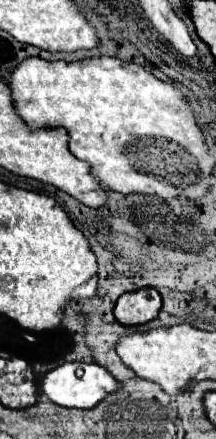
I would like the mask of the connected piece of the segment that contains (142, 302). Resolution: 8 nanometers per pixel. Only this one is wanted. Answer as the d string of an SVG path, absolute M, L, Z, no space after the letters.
M140 289L124 293L114 307L114 317L122 325L144 325L158 317L162 307L160 293L156 289Z

